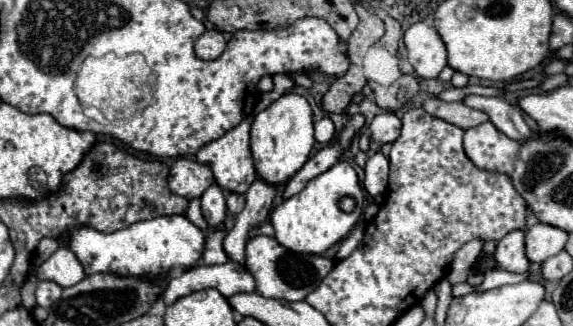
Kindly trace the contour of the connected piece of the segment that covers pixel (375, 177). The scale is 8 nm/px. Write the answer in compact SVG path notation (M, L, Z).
M375 153L367 159L365 165L365 179L363 187L367 193L385 193L387 191L387 175L389 175L389 161L383 153Z

